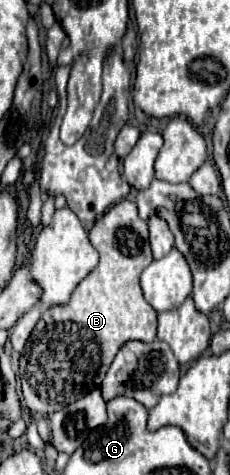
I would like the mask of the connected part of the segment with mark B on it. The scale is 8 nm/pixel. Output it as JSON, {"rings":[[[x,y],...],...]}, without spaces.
{"rings":[[[121,200],[109,212],[105,212],[95,226],[89,232],[89,240],[93,248],[99,252],[99,266],[79,282],[79,286],[73,290],[71,298],[67,304],[61,306],[51,306],[47,308],[37,326],[33,328],[25,350],[21,352],[21,388],[23,388],[23,398],[29,406],[29,410],[51,416],[59,408],[77,402],[85,394],[89,394],[93,388],[99,388],[109,364],[113,362],[113,356],[121,348],[121,344],[129,340],[141,340],[141,342],[153,342],[157,336],[157,312],[151,304],[145,302],[139,286],[139,276],[141,272],[153,262],[151,246],[149,246],[149,234],[147,234],[147,222],[139,218],[135,202]]]}

